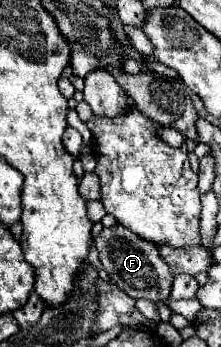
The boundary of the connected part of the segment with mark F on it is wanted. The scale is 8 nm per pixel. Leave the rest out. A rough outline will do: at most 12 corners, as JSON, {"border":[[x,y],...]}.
{"border":[[122,225],[94,239],[130,297],[166,301],[174,275],[152,241]]}

